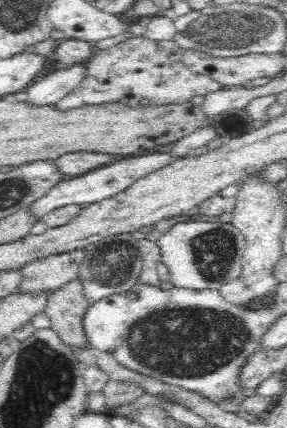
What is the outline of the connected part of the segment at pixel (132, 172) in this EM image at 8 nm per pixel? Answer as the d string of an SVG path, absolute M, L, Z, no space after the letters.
M162 149L152 153L137 154L129 158L120 158L119 161L93 170L88 174L79 177L65 178L64 182L55 186L46 196L30 204L28 207L29 215L31 215L33 219L41 221L49 212L57 208L62 208L71 204L80 205L99 202L126 190L133 182L139 180L139 178L143 178L143 176L155 172L155 170L167 166L170 162L171 155L169 155L168 149Z

